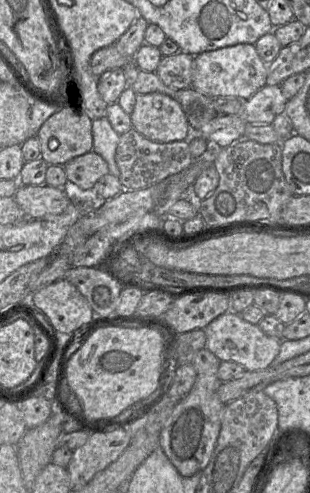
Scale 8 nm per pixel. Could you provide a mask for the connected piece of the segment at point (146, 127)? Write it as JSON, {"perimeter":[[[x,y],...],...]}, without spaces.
{"perimeter":[[[160,92],[137,94],[130,116],[133,129],[153,142],[184,141],[194,134],[181,105]]]}

